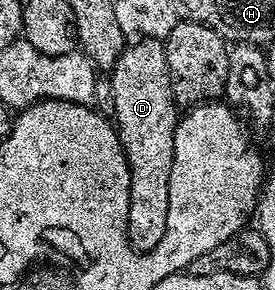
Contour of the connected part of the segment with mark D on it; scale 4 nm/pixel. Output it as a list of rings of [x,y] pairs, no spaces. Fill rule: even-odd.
[[[148,38],[146,40],[137,40],[126,45],[125,51],[119,56],[119,60],[111,71],[113,77],[113,110],[117,113],[115,117],[115,129],[117,138],[121,142],[121,148],[125,152],[125,158],[129,162],[129,207],[127,208],[127,220],[129,221],[129,242],[132,243],[135,250],[144,252],[155,248],[155,244],[159,244],[159,240],[163,240],[163,236],[167,232],[167,208],[173,199],[173,189],[171,188],[171,172],[173,171],[173,157],[175,156],[175,136],[179,133],[179,107],[173,98],[173,89],[171,88],[171,76],[167,68],[167,52],[165,51],[164,41],[156,38]]]

